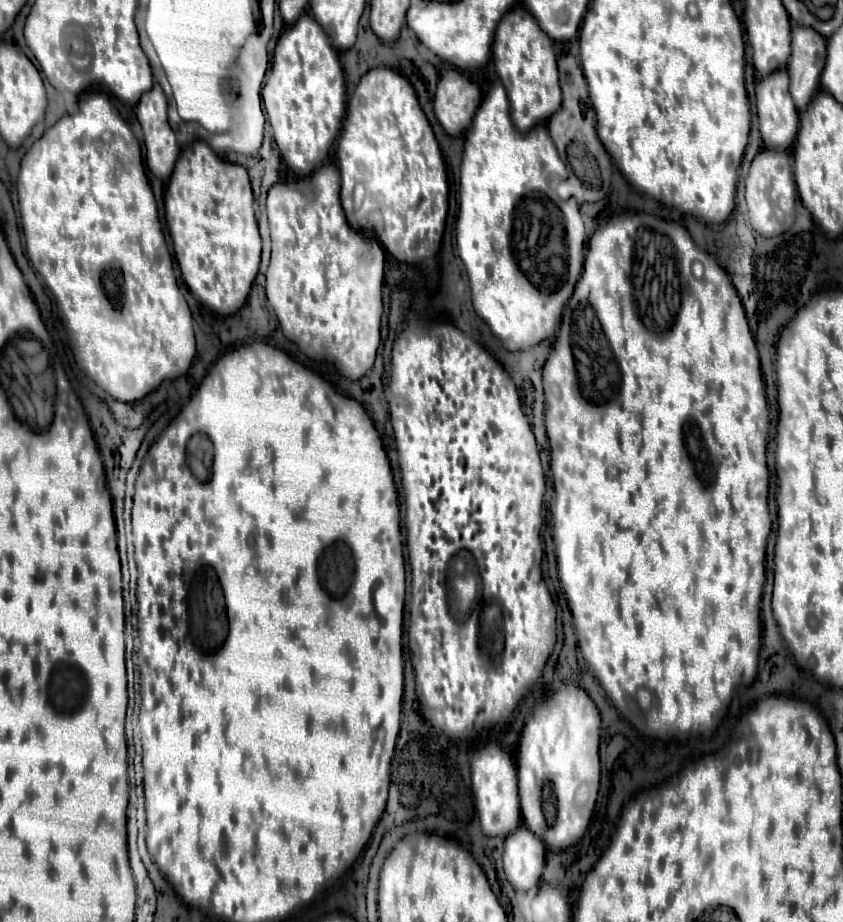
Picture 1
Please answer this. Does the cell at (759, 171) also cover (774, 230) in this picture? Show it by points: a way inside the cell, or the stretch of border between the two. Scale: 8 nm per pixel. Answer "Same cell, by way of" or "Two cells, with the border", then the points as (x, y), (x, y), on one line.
Same cell, by way of (751, 201), (768, 227)

